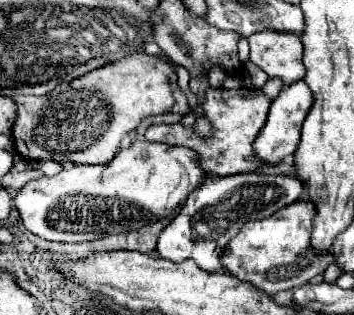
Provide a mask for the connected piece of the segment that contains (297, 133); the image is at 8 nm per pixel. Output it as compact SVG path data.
M297 80L297 84L289 84L279 92L271 104L267 124L255 140L255 154L261 156L261 160L277 166L287 156L293 156L301 138L301 124L305 120L305 112L309 112L309 104L313 104L313 96L309 96L309 86L303 80Z

